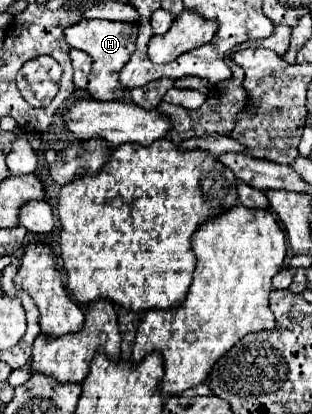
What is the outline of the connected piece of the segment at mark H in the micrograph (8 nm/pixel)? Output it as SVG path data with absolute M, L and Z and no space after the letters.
M82 19L80 23L64 29L66 41L70 47L80 49L92 57L92 71L88 75L88 93L96 101L120 101L126 97L126 89L120 85L120 69L128 63L130 55L136 51L138 25L136 23L116 23L116 21L98 21Z

